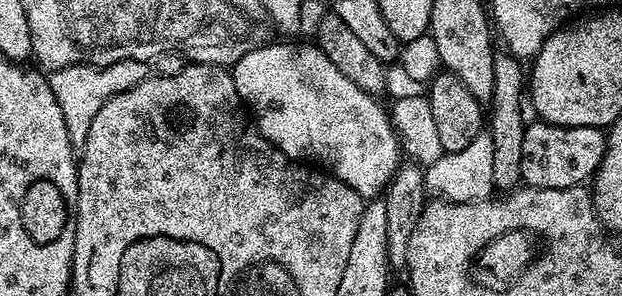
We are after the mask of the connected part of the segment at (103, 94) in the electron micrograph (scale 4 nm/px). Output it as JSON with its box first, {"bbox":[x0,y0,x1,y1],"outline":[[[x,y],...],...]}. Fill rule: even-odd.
{"bbox":[49,54,184,148],"outline":[[[161,54],[159,58],[150,62],[137,62],[127,58],[124,62],[108,64],[107,66],[69,66],[59,70],[49,71],[50,87],[52,96],[56,96],[56,104],[60,104],[60,112],[64,116],[64,124],[68,127],[70,143],[76,148],[82,147],[88,140],[88,128],[92,128],[92,120],[96,112],[112,100],[120,92],[128,92],[128,88],[136,88],[144,79],[151,77],[153,73],[159,78],[164,76],[176,76],[183,68],[184,59],[181,54]]]}

